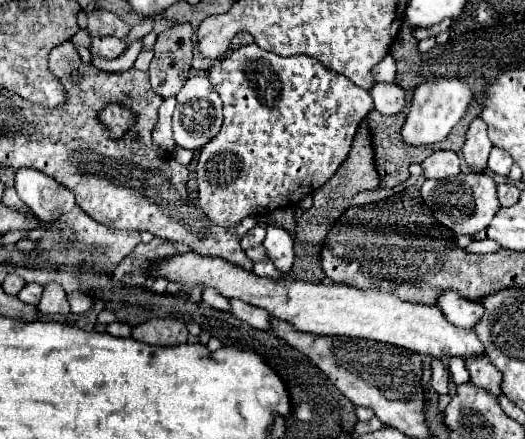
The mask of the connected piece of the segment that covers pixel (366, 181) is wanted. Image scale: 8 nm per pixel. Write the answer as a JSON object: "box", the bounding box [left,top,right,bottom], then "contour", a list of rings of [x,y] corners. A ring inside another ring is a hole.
{"box":[289,122,379,282],"contour":[[[363,122],[355,134],[355,140],[353,140],[353,146],[351,146],[347,160],[339,166],[333,180],[329,180],[325,186],[321,186],[317,192],[313,192],[313,206],[309,210],[305,210],[301,216],[297,216],[295,262],[293,262],[293,268],[289,272],[291,278],[303,280],[303,282],[323,282],[325,280],[325,272],[323,272],[321,262],[319,262],[321,244],[325,244],[325,236],[331,232],[337,218],[351,206],[349,202],[355,194],[359,194],[361,190],[373,190],[377,186],[379,186],[379,176],[377,176],[375,164],[373,164],[369,128]]]}

